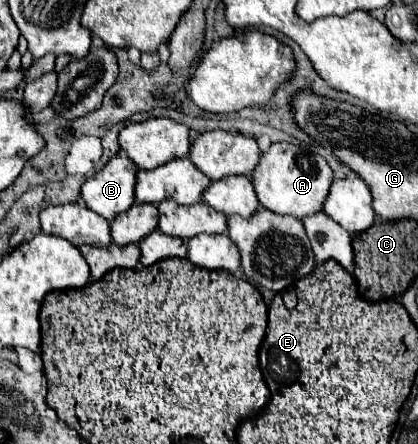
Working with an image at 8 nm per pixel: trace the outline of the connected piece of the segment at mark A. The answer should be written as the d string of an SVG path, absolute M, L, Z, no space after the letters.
M273 143L269 151L261 153L261 159L251 173L255 195L265 209L271 209L273 213L293 215L299 219L321 211L331 181L333 173L321 155L303 151L301 147L291 143Z

